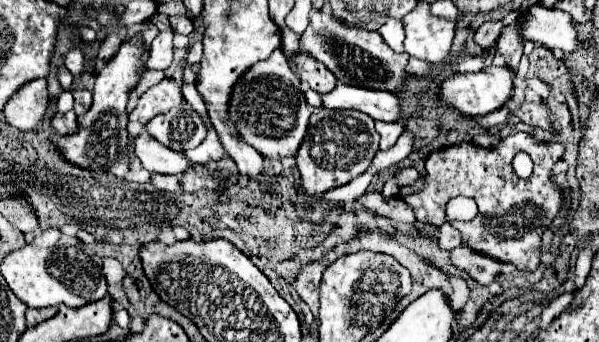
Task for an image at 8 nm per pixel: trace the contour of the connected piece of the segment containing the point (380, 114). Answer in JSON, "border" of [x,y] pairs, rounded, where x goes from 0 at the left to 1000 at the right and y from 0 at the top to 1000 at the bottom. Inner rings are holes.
{"border":[[[563,243],[556,266],[536,278],[536,307],[549,319],[593,319],[643,360],[663,354],[663,342],[669,342],[666,289],[656,272],[596,260],[573,243]]]}

